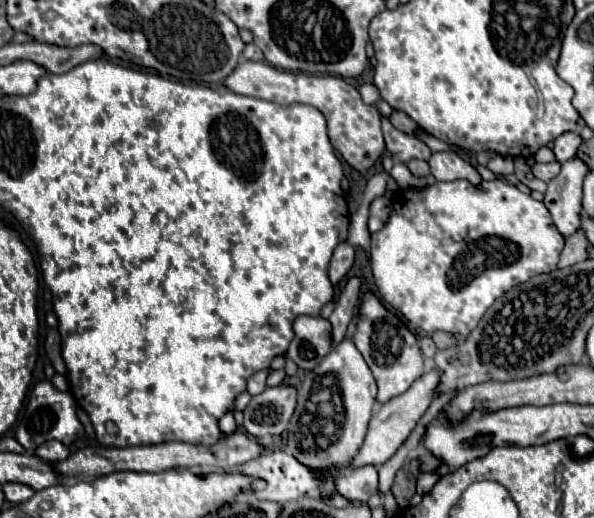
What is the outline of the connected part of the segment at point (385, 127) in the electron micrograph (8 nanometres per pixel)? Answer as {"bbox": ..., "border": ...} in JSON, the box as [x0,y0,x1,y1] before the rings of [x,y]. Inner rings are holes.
{"bbox":[382,118,432,162],"border":[[[382,118],[382,132],[384,132],[384,140],[386,140],[386,150],[394,156],[398,156],[398,160],[408,162],[412,158],[420,158],[420,160],[428,160],[432,156],[432,150],[418,138],[398,132],[388,118]]]}

